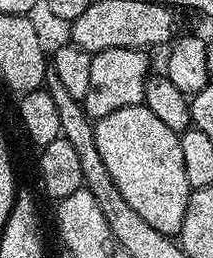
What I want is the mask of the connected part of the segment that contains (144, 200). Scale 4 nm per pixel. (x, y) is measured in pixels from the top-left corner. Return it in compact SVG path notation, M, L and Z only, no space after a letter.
M144 104L119 108L119 112L111 112L111 116L96 119L93 130L99 155L124 200L127 200L131 208L139 212L139 216L147 220L152 228L170 236L180 235L190 189L187 172L183 169L183 148L178 131L167 128L167 124L163 124L163 120L159 120L159 116L155 116L155 112L148 110Z

